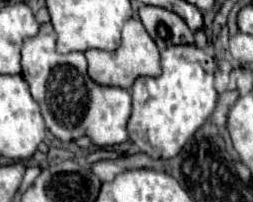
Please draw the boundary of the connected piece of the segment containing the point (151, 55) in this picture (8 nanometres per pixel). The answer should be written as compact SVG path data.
M129 18L123 26L123 42L115 52L101 52L101 50L87 50L85 52L89 62L89 76L93 82L101 86L117 86L129 90L139 76L159 76L159 50L153 38L147 34L139 18Z

